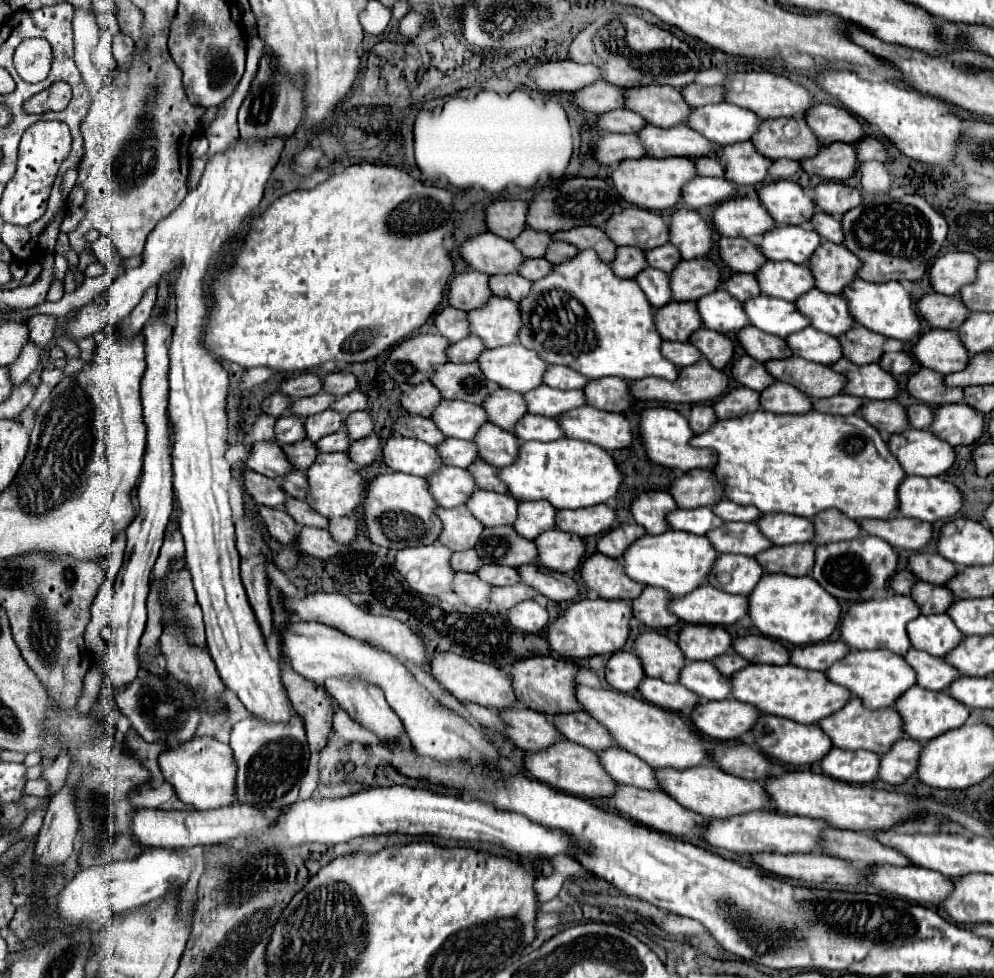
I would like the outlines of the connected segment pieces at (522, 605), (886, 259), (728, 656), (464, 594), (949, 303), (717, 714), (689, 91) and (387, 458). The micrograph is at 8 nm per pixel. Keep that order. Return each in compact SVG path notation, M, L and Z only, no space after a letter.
M526 599L516 603L510 611L508 611L508 619L510 623L526 633L538 633L546 627L548 623L548 613L542 607L542 603L534 601L534 599Z
M876 195L872 201L858 205L844 213L842 217L842 231L844 231L844 247L850 249L860 261L862 267L858 269L858 277L864 281L874 281L874 283L886 283L886 281L918 281L930 267L930 263L936 259L942 241L946 239L948 225L946 219L936 213L928 201L920 195L904 195L900 199L892 199L890 195Z
M732 649L726 651L726 653L722 653L722 657L714 657L712 663L714 663L714 667L716 667L724 677L730 677L734 671L738 671L738 669L742 669L742 667L748 665L748 661L742 659L742 657L738 657Z
M456 573L452 581L452 591L470 607L478 607L486 603L486 593L490 593L490 585L480 581L474 573Z
M938 293L924 295L918 303L918 313L920 317L934 329L958 329L962 321L968 315L968 309L962 307L962 301L958 301L958 295L946 297Z
M722 699L722 701L708 701L698 703L690 715L690 721L696 729L718 741L732 741L738 739L750 725L754 725L754 717L758 709L746 705L736 699Z
M692 83L692 85L682 87L680 93L682 93L684 101L688 101L688 105L692 105L692 107L724 101L724 89L722 87L704 87L704 85Z
M406 437L386 439L382 447L382 461L392 471L410 473L418 477L428 477L438 467L442 467L436 447L430 447L418 439L406 439Z

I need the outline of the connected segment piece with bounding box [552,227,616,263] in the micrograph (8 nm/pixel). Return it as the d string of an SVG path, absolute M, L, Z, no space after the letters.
M574 227L570 231L558 231L558 233L554 233L552 239L566 241L570 245L576 245L578 249L594 249L596 255L604 263L612 263L612 259L614 259L616 245L608 241L608 237L602 229L596 229L596 227Z

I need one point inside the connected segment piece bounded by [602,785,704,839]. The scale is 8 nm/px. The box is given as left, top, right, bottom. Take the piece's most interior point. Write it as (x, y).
(655, 809)

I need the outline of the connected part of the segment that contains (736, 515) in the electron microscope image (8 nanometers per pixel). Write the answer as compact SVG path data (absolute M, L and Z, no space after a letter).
M730 499L718 501L718 505L714 505L712 511L724 521L756 521L760 517L758 509L754 509L752 505L738 505Z

